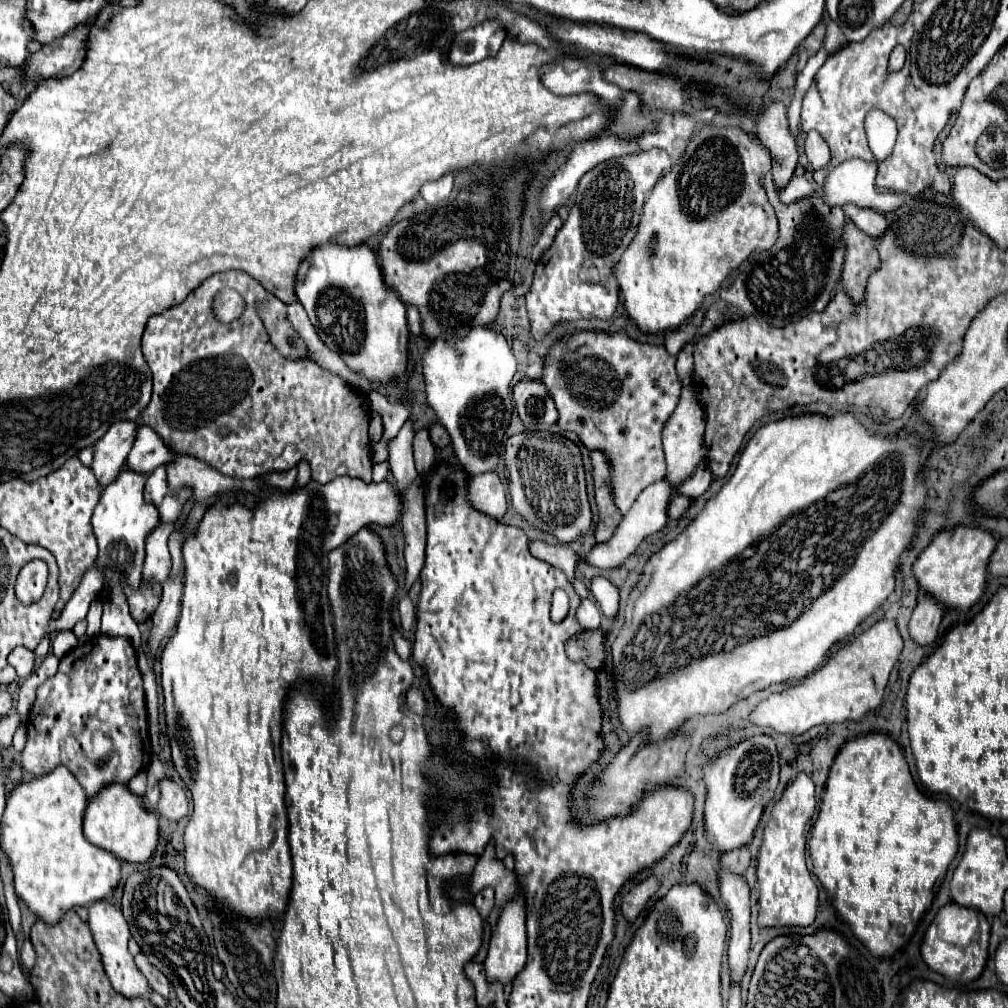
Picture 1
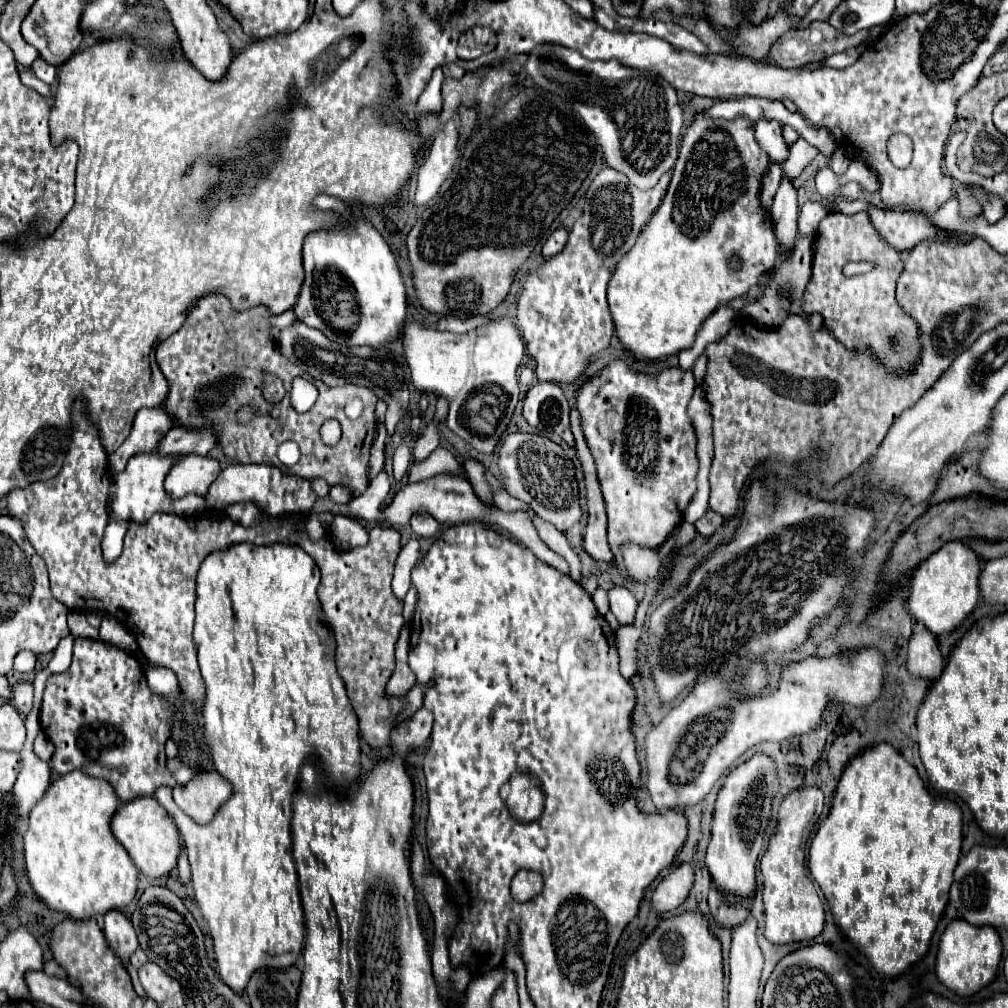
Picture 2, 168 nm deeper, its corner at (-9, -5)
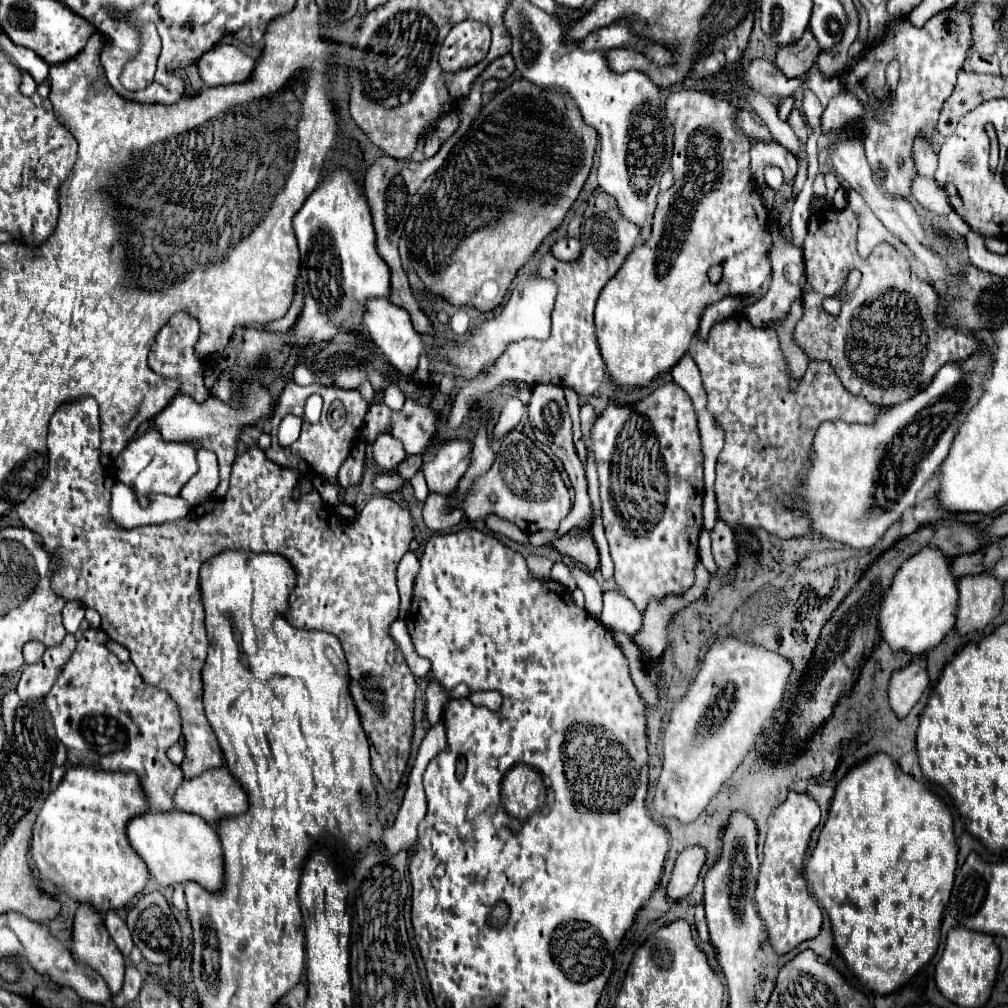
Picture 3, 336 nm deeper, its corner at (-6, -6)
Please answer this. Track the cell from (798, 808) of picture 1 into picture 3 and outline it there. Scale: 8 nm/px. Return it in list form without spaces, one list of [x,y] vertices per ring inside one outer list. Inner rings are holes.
[[[789,793],[785,803],[781,803],[767,821],[769,831],[763,847],[763,863],[757,875],[755,901],[767,927],[769,941],[779,955],[793,951],[799,943],[817,937],[821,931],[821,907],[811,897],[803,877],[803,861],[811,843],[811,835],[819,825],[819,817],[819,805],[811,795]]]

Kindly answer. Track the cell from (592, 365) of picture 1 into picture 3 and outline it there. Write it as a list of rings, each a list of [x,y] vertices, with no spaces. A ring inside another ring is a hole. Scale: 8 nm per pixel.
[[[667,383],[655,389],[647,399],[633,407],[609,403],[593,425],[593,451],[599,473],[601,515],[609,551],[615,563],[615,583],[619,591],[645,611],[651,599],[669,595],[681,597],[695,583],[695,567],[699,563],[699,533],[703,529],[703,445],[699,447],[699,427],[685,391]]]

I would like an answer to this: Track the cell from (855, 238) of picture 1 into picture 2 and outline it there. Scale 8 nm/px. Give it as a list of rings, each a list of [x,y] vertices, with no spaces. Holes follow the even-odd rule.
[[[830,212],[818,226],[812,276],[806,288],[804,310],[818,312],[824,316],[824,324],[834,332],[834,336],[852,348],[870,346],[872,352],[890,368],[890,370],[908,370],[918,358],[918,328],[916,322],[902,314],[896,304],[896,278],[902,270],[900,254],[886,246],[872,226],[866,212],[846,216],[842,212]],[[848,260],[868,260],[876,266],[868,274],[846,278],[842,266]]]

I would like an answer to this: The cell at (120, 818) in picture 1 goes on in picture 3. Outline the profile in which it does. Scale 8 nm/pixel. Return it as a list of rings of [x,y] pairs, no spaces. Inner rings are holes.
[[[147,811],[145,815],[139,815],[129,821],[127,835],[135,851],[145,859],[149,873],[157,879],[159,885],[171,887],[195,881],[211,893],[223,887],[225,865],[223,865],[221,839],[215,827],[205,823],[203,819],[181,811],[171,811],[171,813]]]

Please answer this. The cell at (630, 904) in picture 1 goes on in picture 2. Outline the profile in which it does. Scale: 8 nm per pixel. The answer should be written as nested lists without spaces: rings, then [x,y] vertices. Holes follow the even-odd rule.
[[[680,864],[680,866],[676,866],[676,868],[656,886],[656,890],[654,890],[654,894],[652,894],[652,900],[650,900],[652,910],[656,910],[656,912],[668,912],[668,910],[678,908],[678,906],[686,900],[692,882],[694,882],[692,866],[690,866],[690,864]]]

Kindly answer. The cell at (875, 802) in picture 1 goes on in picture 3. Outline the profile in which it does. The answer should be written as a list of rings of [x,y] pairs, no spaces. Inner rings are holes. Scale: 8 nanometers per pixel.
[[[875,753],[853,767],[837,785],[829,817],[817,847],[807,859],[807,881],[831,919],[835,949],[853,975],[879,995],[903,987],[937,951],[943,911],[949,903],[957,869],[953,819],[947,805],[923,783],[905,775],[885,753]]]

